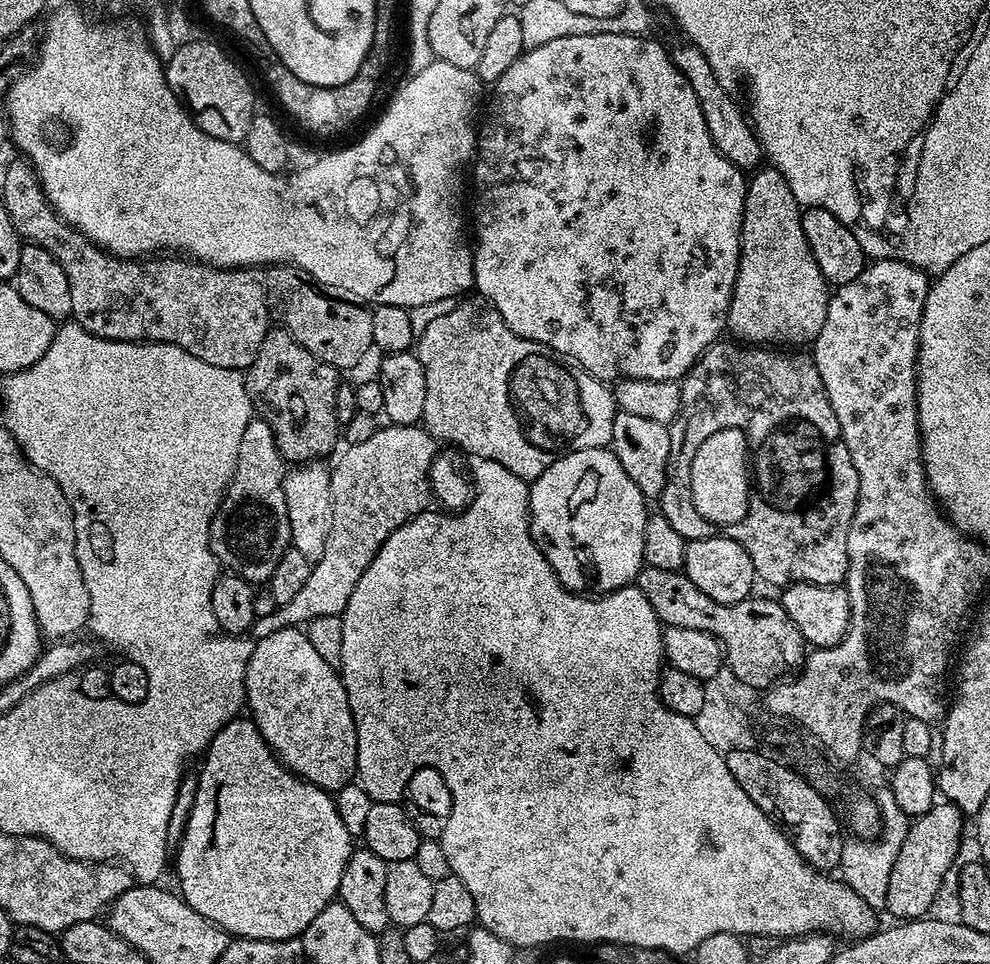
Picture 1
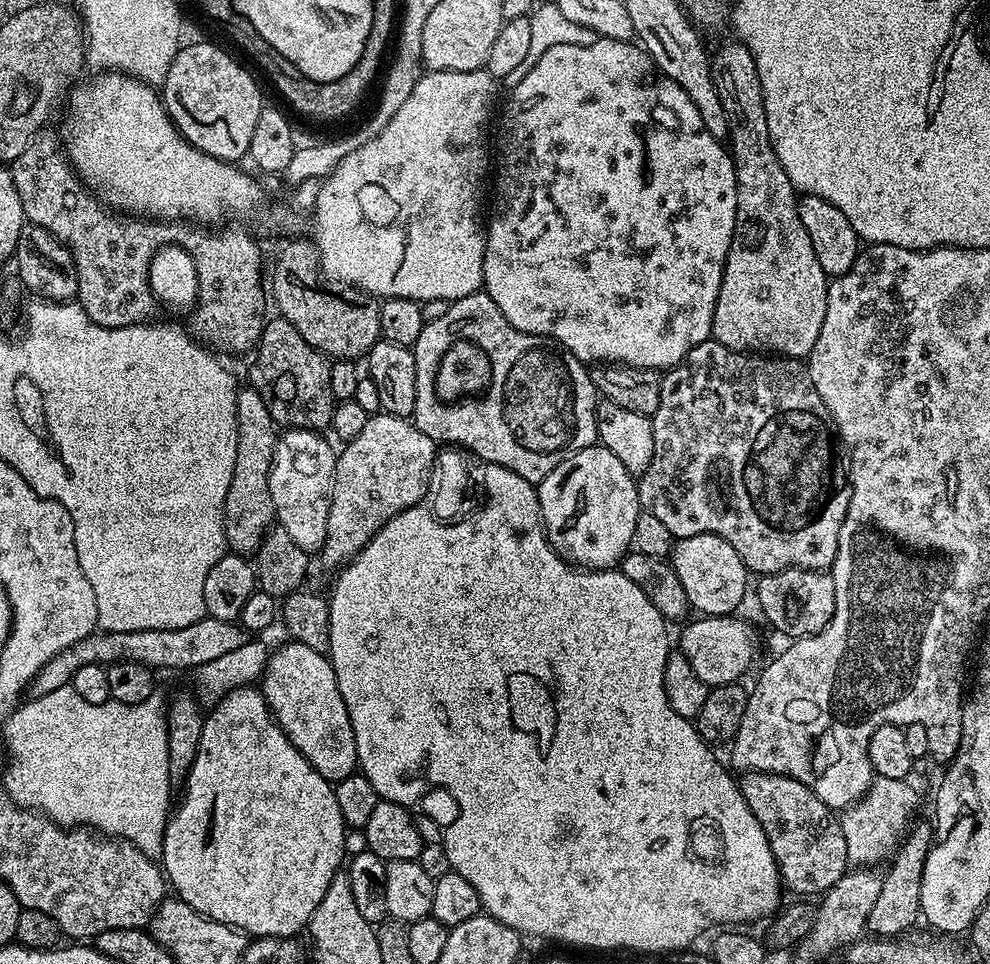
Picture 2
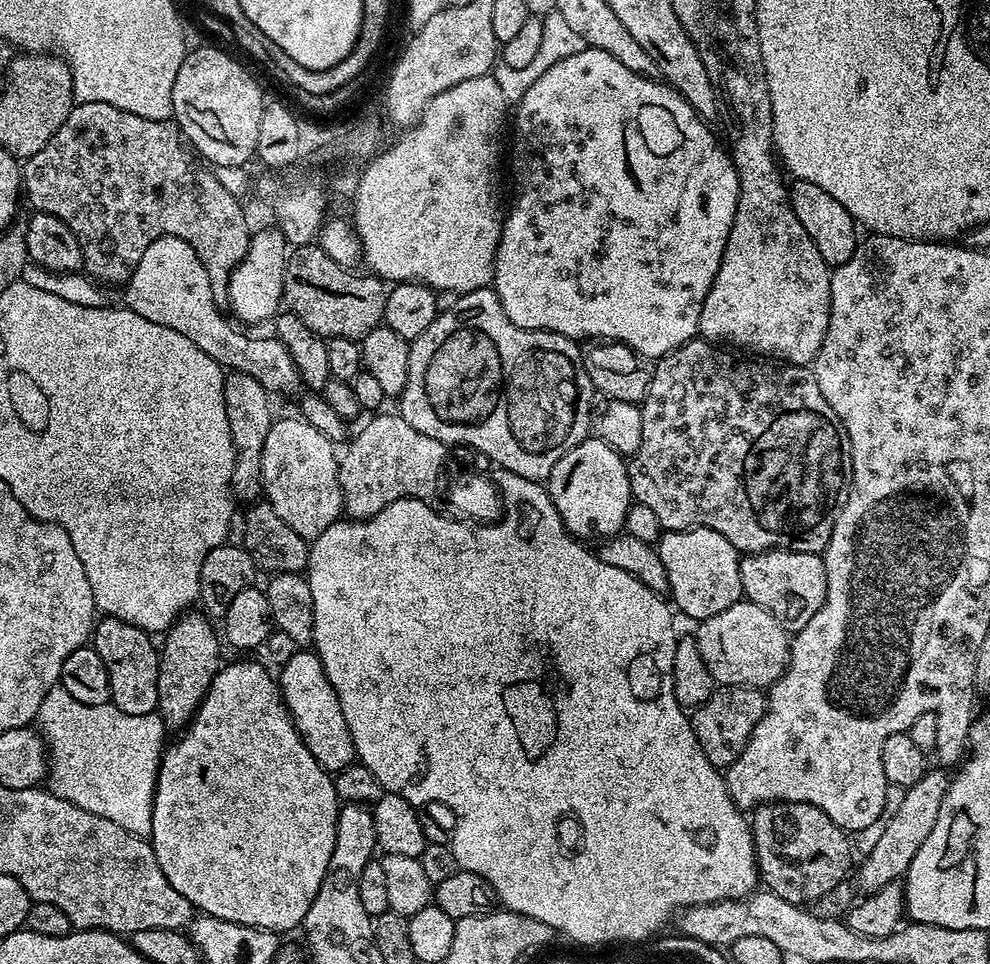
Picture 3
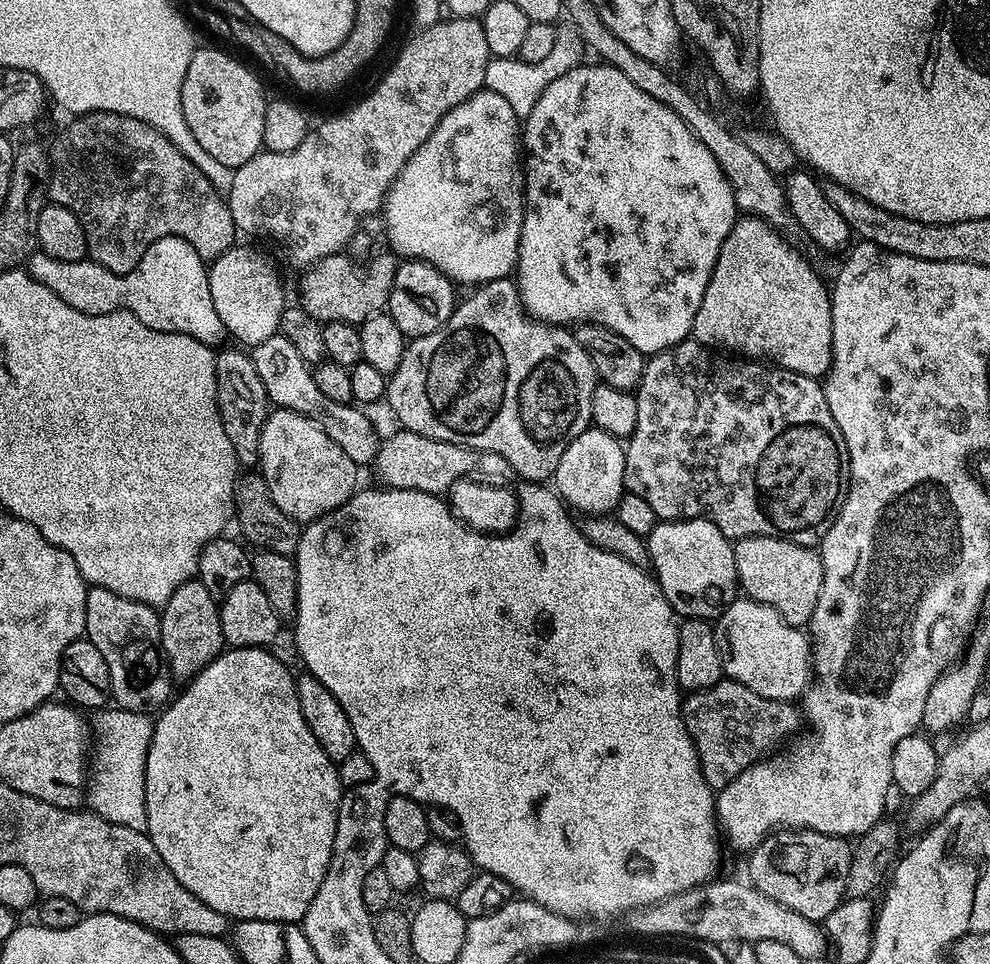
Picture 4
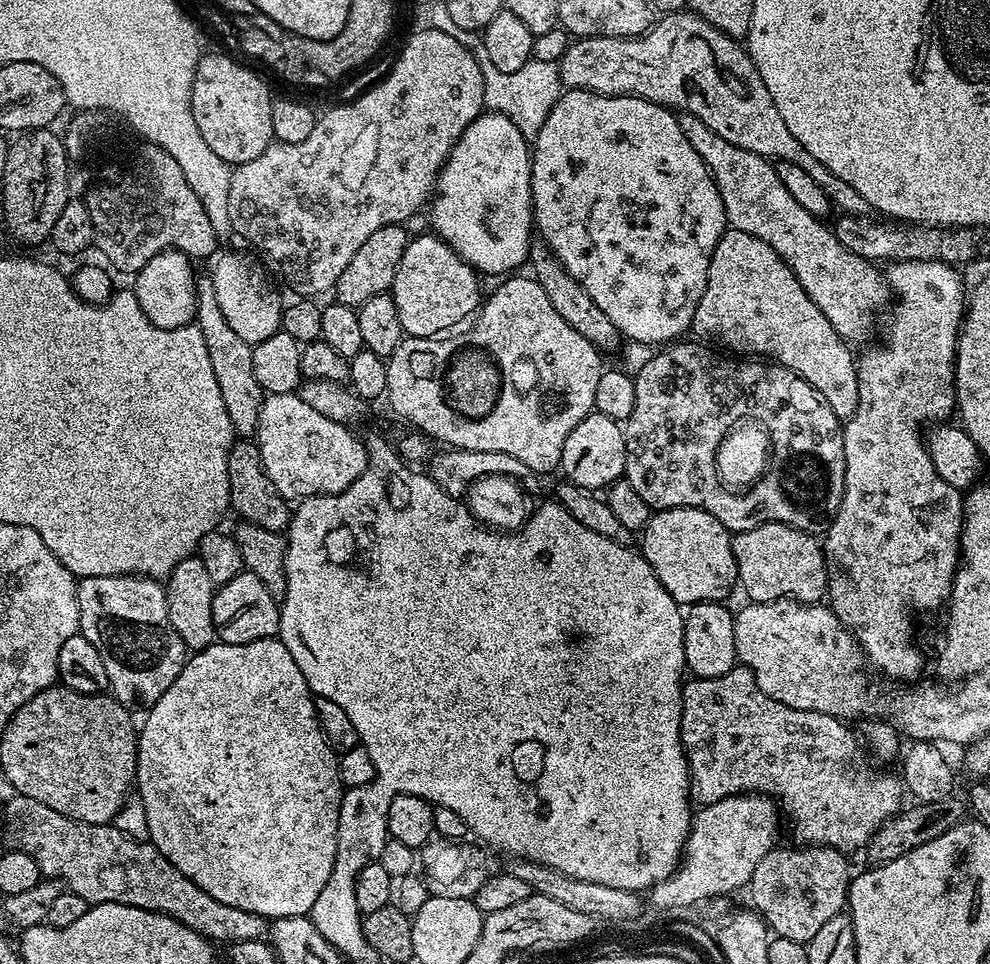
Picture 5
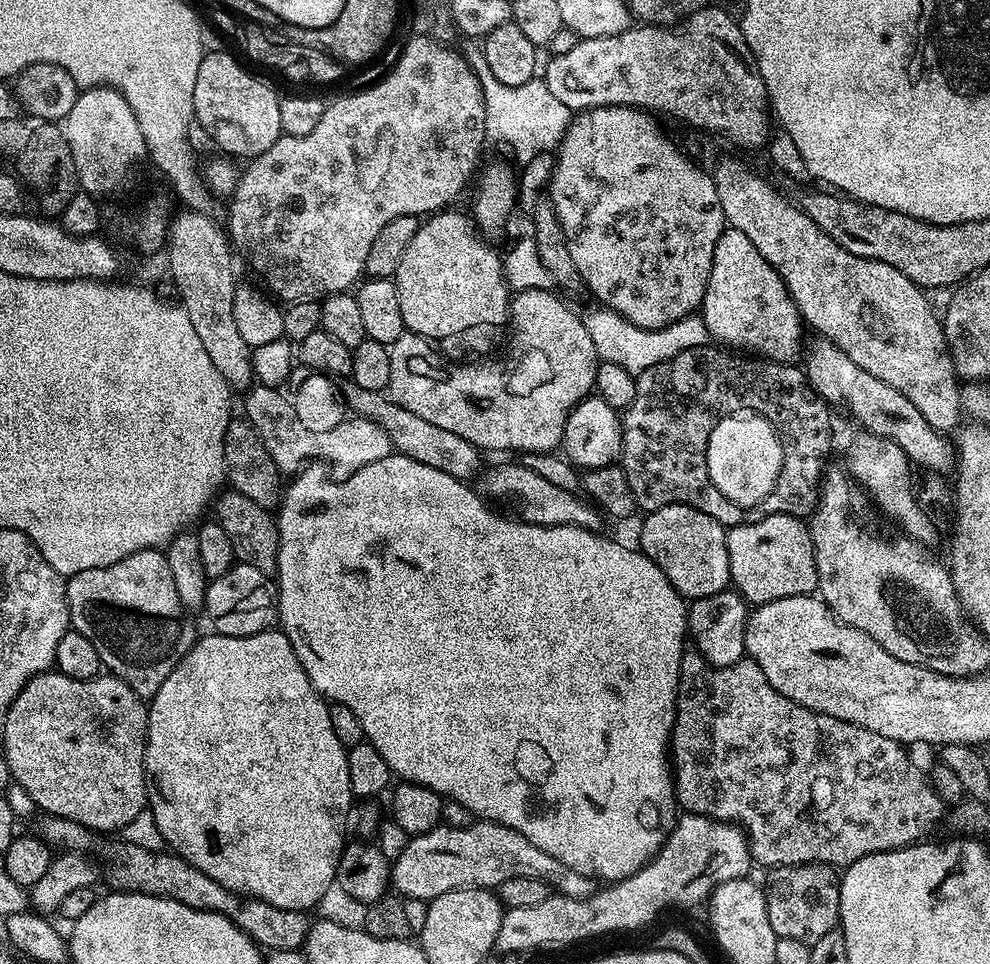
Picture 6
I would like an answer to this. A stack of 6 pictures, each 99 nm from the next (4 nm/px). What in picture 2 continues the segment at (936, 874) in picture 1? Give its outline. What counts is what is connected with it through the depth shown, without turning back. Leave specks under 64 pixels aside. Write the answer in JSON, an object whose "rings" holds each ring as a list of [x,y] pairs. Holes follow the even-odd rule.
{"rings":[[[931,823],[920,824],[909,831],[898,851],[891,859],[892,866],[883,873],[884,881],[874,910],[870,910],[867,931],[874,936],[903,936],[913,927],[916,919],[922,916],[920,899],[922,898],[922,870],[926,866],[928,851],[934,843],[934,828]]]}

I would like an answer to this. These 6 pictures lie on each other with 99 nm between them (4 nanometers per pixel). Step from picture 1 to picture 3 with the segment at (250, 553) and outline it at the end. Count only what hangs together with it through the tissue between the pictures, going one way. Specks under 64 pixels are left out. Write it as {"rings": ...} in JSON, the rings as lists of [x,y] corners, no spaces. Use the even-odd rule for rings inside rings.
{"rings":[[[229,371],[224,377],[224,397],[226,398],[226,418],[230,418],[230,434],[236,451],[234,474],[232,475],[232,495],[237,501],[256,502],[261,499],[264,479],[262,478],[262,446],[266,446],[266,434],[274,419],[270,393],[263,388],[257,378],[242,372]]]}

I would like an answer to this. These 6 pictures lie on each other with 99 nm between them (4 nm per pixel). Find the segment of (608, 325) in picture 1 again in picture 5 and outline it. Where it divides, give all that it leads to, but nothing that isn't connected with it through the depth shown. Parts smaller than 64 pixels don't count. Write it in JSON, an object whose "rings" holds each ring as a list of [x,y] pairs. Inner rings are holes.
{"rings":[[[570,88],[561,91],[558,102],[546,114],[546,122],[542,122],[542,130],[531,141],[532,157],[532,214],[534,228],[539,239],[543,240],[555,256],[556,261],[571,274],[594,298],[594,303],[602,309],[602,314],[614,322],[625,341],[637,340],[643,344],[664,346],[676,342],[680,336],[692,327],[694,310],[698,310],[698,302],[702,298],[702,290],[706,290],[706,278],[710,270],[710,258],[714,254],[714,246],[718,246],[720,235],[726,231],[724,207],[718,194],[708,167],[698,158],[698,150],[686,142],[686,134],[682,134],[682,126],[675,111],[669,110],[653,100],[642,96],[603,96],[591,92],[589,88]]]}

